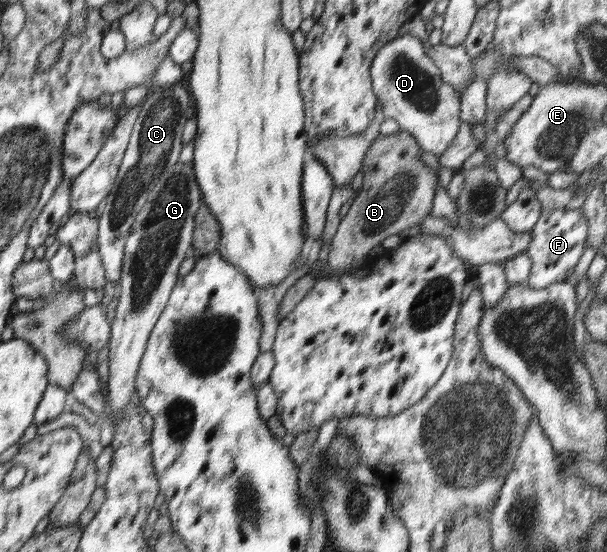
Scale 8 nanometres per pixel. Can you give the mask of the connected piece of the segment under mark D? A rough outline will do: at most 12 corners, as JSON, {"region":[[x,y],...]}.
{"region":[[403,31],[369,66],[384,119],[439,157],[460,97]]}

